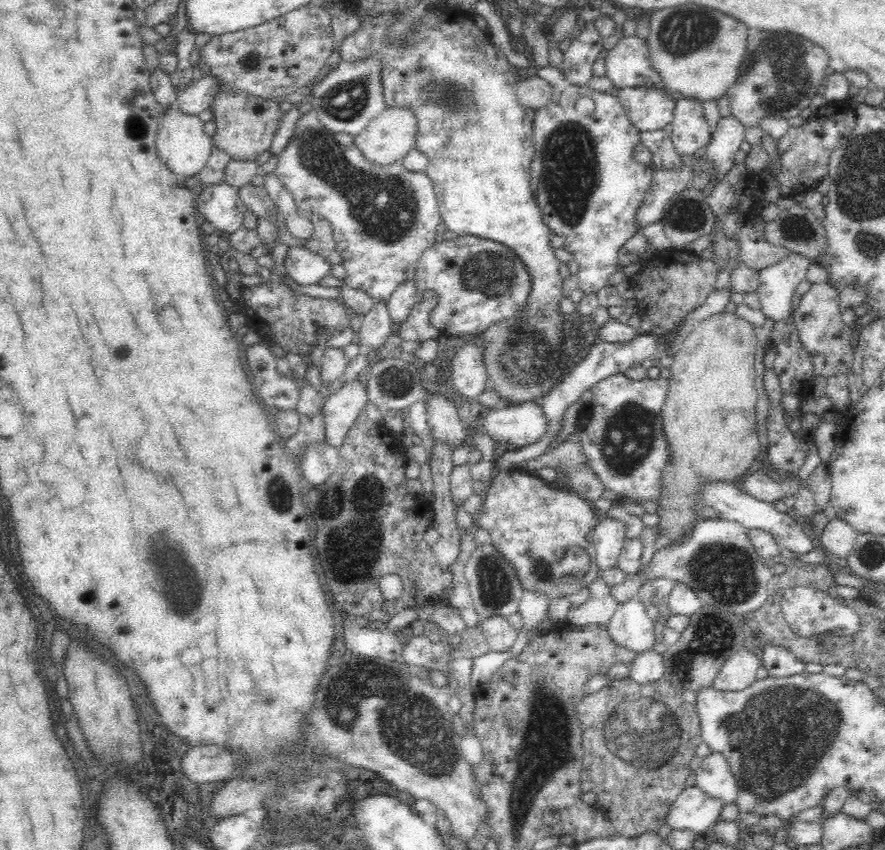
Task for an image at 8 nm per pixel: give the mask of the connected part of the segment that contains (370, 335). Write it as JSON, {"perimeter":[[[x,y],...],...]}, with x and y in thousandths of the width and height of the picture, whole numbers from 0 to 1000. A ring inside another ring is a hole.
{"perimeter":[[[425,353],[420,366],[409,373],[410,382],[405,393],[407,406],[432,415],[435,400],[446,392],[443,374],[438,366],[438,355]]]}

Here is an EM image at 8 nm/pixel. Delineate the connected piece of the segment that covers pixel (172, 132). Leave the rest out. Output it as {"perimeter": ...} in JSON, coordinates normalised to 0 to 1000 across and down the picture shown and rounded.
{"perimeter":[[[201,125],[186,129],[180,136],[176,169],[181,188],[208,216],[214,209],[224,208],[226,202],[232,199],[241,175],[237,169],[237,159],[231,156],[228,142],[221,135],[206,133]]]}

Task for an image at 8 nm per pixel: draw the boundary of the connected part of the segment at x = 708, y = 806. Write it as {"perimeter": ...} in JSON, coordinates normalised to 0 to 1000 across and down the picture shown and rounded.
{"perimeter":[[[780,925],[756,949],[753,969],[759,976],[794,981],[815,965],[817,951],[818,945],[812,940],[799,936],[786,925]]]}

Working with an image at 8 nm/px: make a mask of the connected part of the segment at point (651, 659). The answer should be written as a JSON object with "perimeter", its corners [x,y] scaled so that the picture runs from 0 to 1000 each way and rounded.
{"perimeter":[[[738,762],[719,767],[716,769],[716,776],[710,784],[711,796],[724,806],[749,800],[751,776],[749,771],[739,766]]]}

